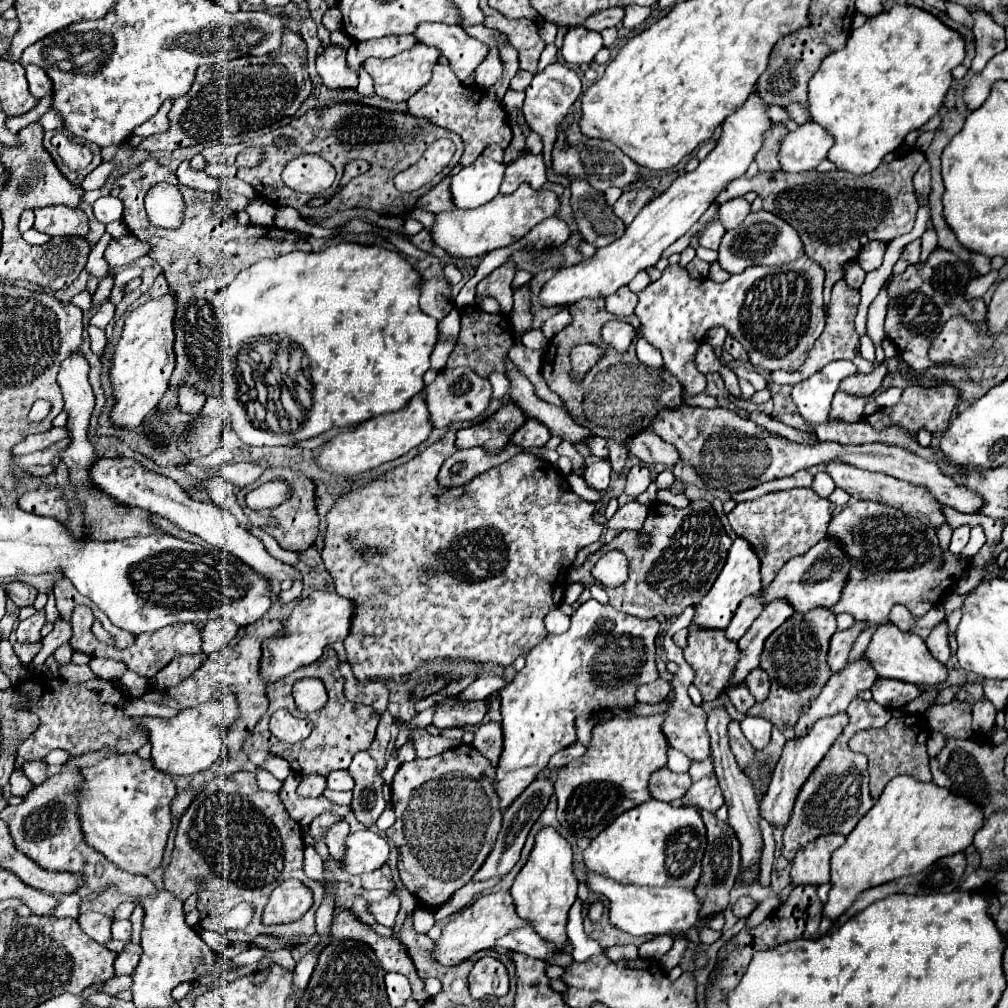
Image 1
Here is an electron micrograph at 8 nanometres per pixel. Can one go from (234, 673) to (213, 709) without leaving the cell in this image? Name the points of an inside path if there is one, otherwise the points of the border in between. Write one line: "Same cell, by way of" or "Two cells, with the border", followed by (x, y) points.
Two cells, with the border (196, 706), (207, 702), (209, 699), (220, 697), (226, 692), (233, 692), (235, 697), (238, 697), (240, 717), (233, 727), (226, 730), (224, 756)

